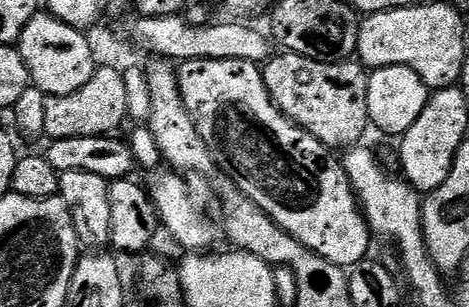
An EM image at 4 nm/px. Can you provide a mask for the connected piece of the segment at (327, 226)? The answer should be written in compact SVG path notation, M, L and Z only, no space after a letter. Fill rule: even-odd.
M243 60L180 63L177 84L181 89L181 99L187 112L191 112L191 120L195 120L199 136L203 136L203 144L207 144L220 173L231 179L238 190L242 190L268 218L273 219L275 225L299 240L299 244L342 268L352 268L356 262L366 261L371 231L345 175L342 159L338 155L336 158L330 147L315 140L315 136L297 126L273 103L261 72L258 63Z

